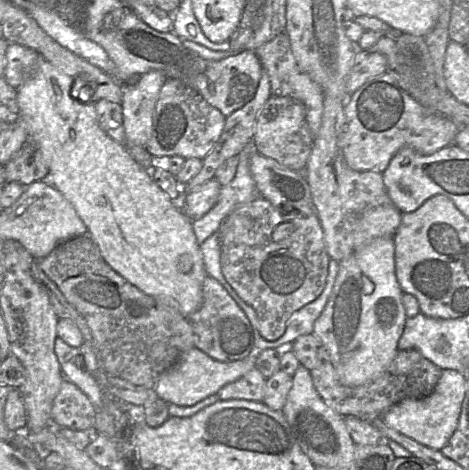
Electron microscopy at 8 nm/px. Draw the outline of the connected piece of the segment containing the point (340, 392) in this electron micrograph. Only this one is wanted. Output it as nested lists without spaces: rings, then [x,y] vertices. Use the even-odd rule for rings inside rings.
[[[315,335],[300,336],[289,348],[300,365],[309,370],[313,385],[327,406],[343,417],[355,417],[369,422],[380,419],[386,410],[405,399],[418,399],[430,395],[442,373],[438,366],[418,351],[403,350],[397,352],[389,367],[377,379],[361,386],[349,387],[340,383],[327,349]]]

